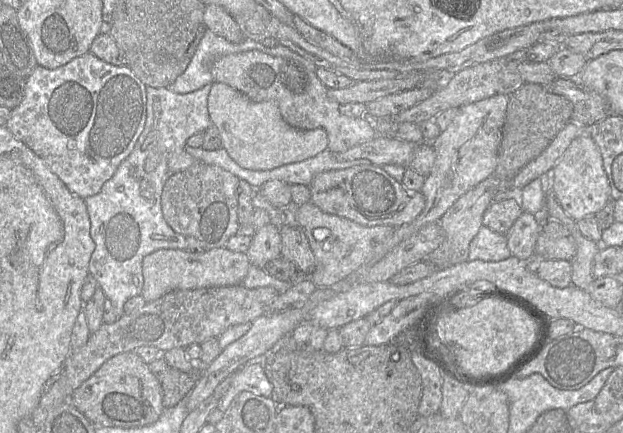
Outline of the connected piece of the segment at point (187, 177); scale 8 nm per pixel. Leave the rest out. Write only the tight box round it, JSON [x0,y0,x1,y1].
[161,161,240,250]

